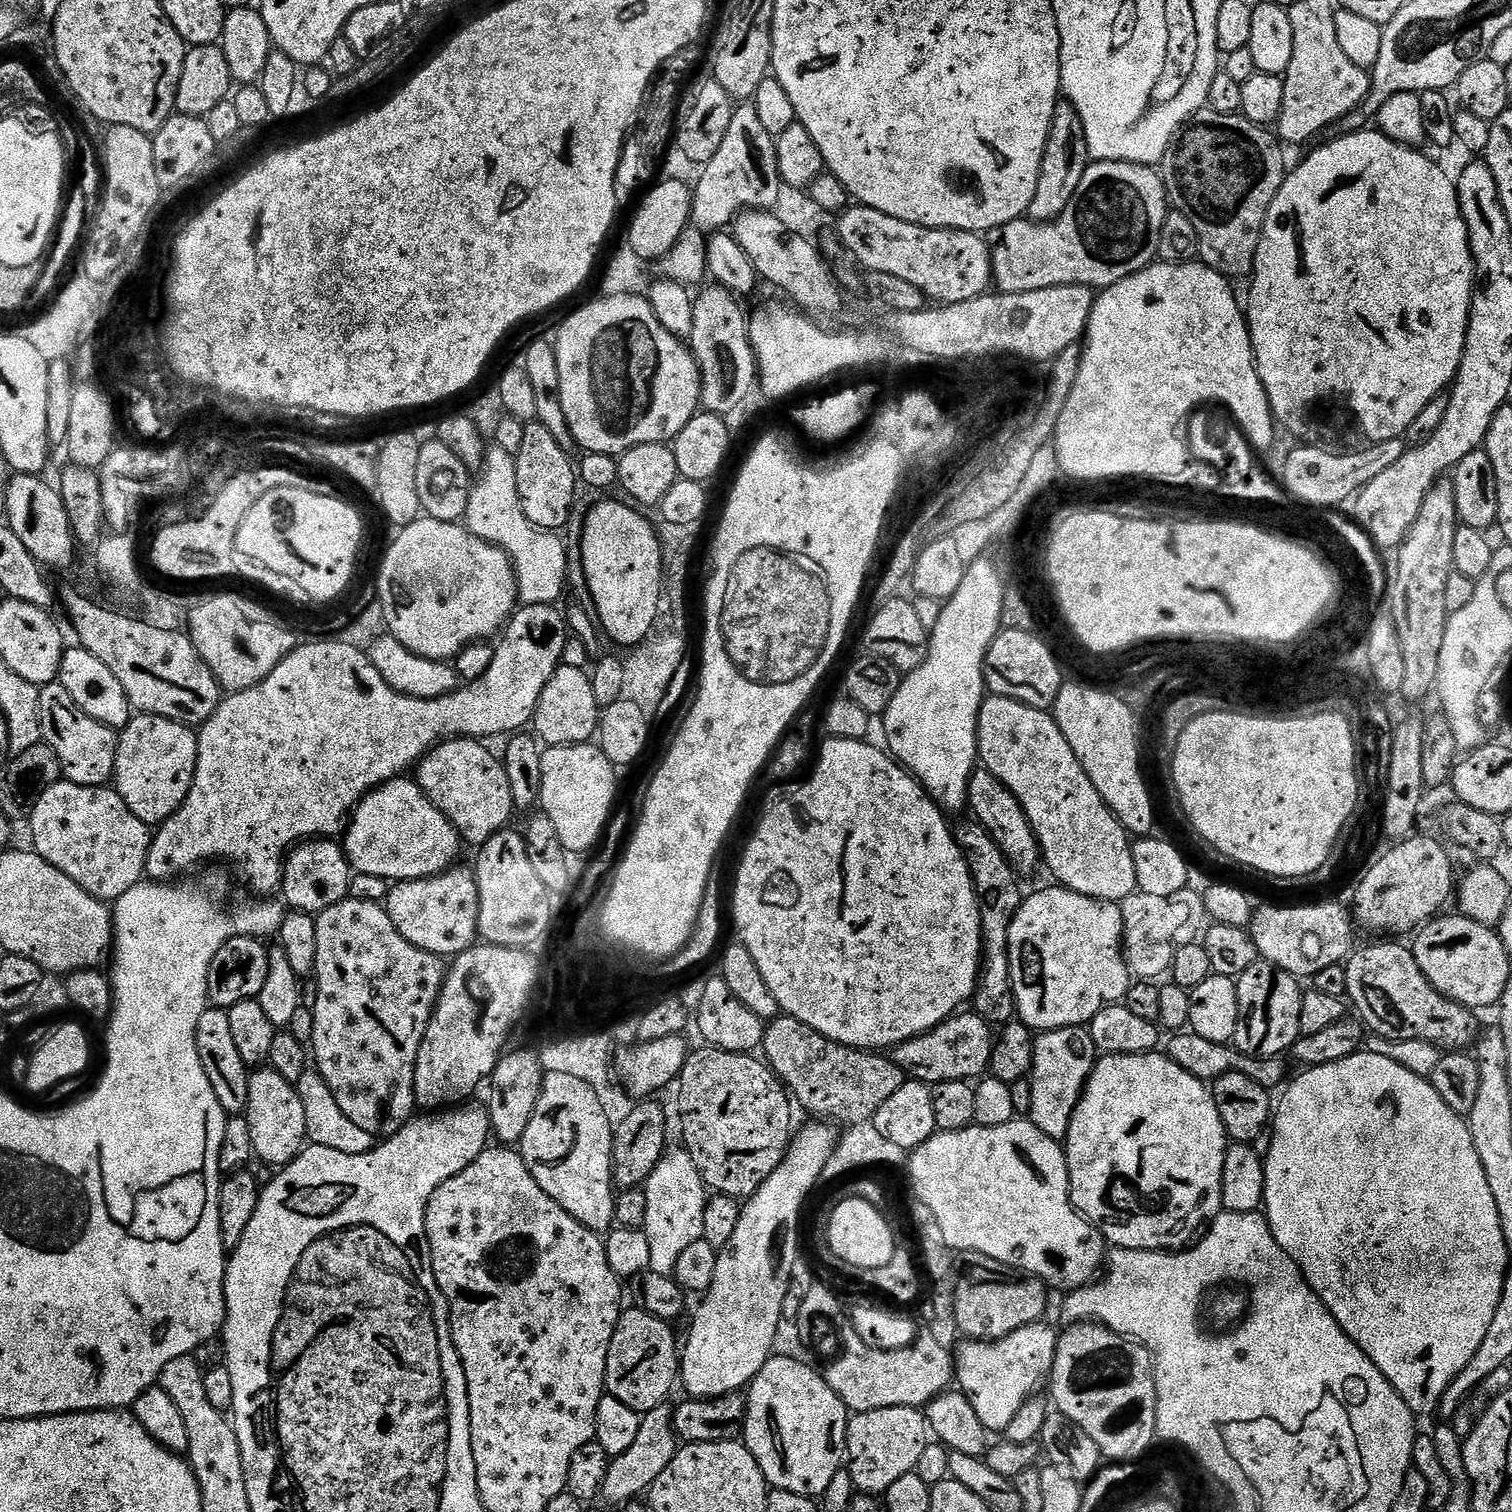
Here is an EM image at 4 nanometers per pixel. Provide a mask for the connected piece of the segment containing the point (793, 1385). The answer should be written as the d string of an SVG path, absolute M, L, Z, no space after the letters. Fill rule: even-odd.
M773 1355L753 1378L746 1392L748 1413L744 1419L742 1442L754 1454L762 1474L775 1491L789 1492L809 1498L823 1497L826 1486L845 1467L848 1451L850 1409L828 1385L827 1379L815 1372L812 1364L791 1361Z

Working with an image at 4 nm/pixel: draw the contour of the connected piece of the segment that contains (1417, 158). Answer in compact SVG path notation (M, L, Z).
M1361 130L1359 132L1337 135L1337 140L1332 140L1329 144L1324 144L1321 148L1314 149L1293 172L1291 169L1285 175L1284 185L1278 190L1278 194L1266 214L1262 238L1258 242L1256 261L1250 273L1252 289L1248 292L1248 304L1246 300L1246 319L1248 322L1248 333L1252 339L1252 352L1256 355L1256 373L1260 376L1260 382L1268 395L1268 405L1271 407L1273 404L1276 404L1276 411L1274 412L1280 412L1280 416L1284 416L1284 420L1288 420L1288 416L1296 416L1296 412L1300 412L1300 408L1304 408L1304 404L1312 404L1312 400L1316 400L1316 396L1328 396L1328 392L1344 392L1344 396L1348 396L1348 400L1352 400L1352 408L1356 408L1356 412L1360 412L1360 424L1364 424L1364 428L1368 428L1368 434L1363 439L1372 444L1378 444L1386 442L1387 439L1403 437L1408 431L1410 422L1414 422L1414 418L1418 418L1418 414L1422 414L1422 410L1426 410L1429 402L1435 400L1445 390L1451 389L1452 381L1456 379L1458 374L1458 366L1464 357L1468 316L1472 312L1472 294L1477 278L1476 263L1472 261L1468 231L1466 230L1466 222L1462 218L1455 179L1451 175L1448 177L1430 157L1423 156L1420 150L1417 150L1415 147L1394 142L1379 130L1368 131Z

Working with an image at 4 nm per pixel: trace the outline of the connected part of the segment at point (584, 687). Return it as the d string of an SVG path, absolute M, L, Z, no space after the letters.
M561 663L550 682L546 682L542 698L538 698L534 717L535 735L548 746L587 744L597 735L601 711L597 699L594 698L591 675L583 668Z

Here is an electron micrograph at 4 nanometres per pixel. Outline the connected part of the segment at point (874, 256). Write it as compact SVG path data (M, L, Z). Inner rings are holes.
M852 206L839 217L840 240L856 255L860 264L865 264L868 272L894 274L894 278L903 278L910 286L918 286L929 301L941 305L954 302L966 302L970 298L985 295L993 287L992 249L989 241L979 232L963 232L957 228L923 228L910 222L902 222L898 218L890 218L882 214L882 210L874 210L863 206Z

